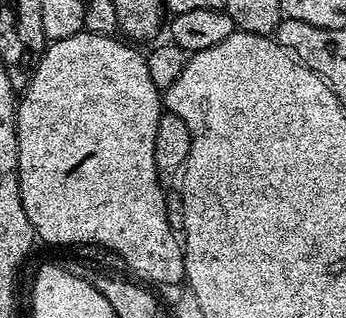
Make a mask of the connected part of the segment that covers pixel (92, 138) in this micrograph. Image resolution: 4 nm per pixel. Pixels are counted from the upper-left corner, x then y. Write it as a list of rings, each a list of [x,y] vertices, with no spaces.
[[[87,32],[66,36],[66,40],[47,43],[46,49],[39,55],[31,71],[28,87],[19,95],[16,104],[16,139],[18,140],[22,208],[26,208],[26,216],[35,228],[37,239],[41,243],[44,241],[52,246],[73,246],[73,248],[86,245],[104,246],[108,252],[116,253],[130,269],[137,270],[141,274],[139,275],[141,279],[149,278],[149,280],[144,280],[149,283],[161,282],[164,286],[172,286],[175,282],[185,281],[184,252],[177,231],[172,230],[167,220],[164,190],[159,186],[158,172],[154,162],[155,133],[162,113],[162,92],[156,87],[154,80],[150,80],[147,57],[143,53],[139,54],[132,46],[135,45],[119,37],[94,36]]]

